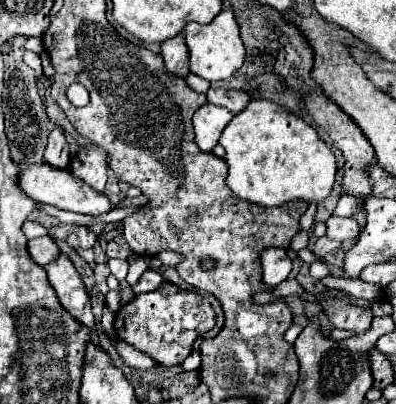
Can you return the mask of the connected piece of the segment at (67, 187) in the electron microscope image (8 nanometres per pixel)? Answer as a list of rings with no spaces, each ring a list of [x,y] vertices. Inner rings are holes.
[[[44,163],[26,165],[26,167],[22,167],[18,185],[34,201],[50,203],[58,209],[66,209],[66,211],[74,211],[74,213],[82,213],[82,215],[102,215],[102,213],[108,213],[114,209],[114,205],[110,203],[110,199],[104,193],[98,193],[92,187],[88,187],[82,179],[74,177],[68,169],[52,169],[50,165],[44,165]]]

